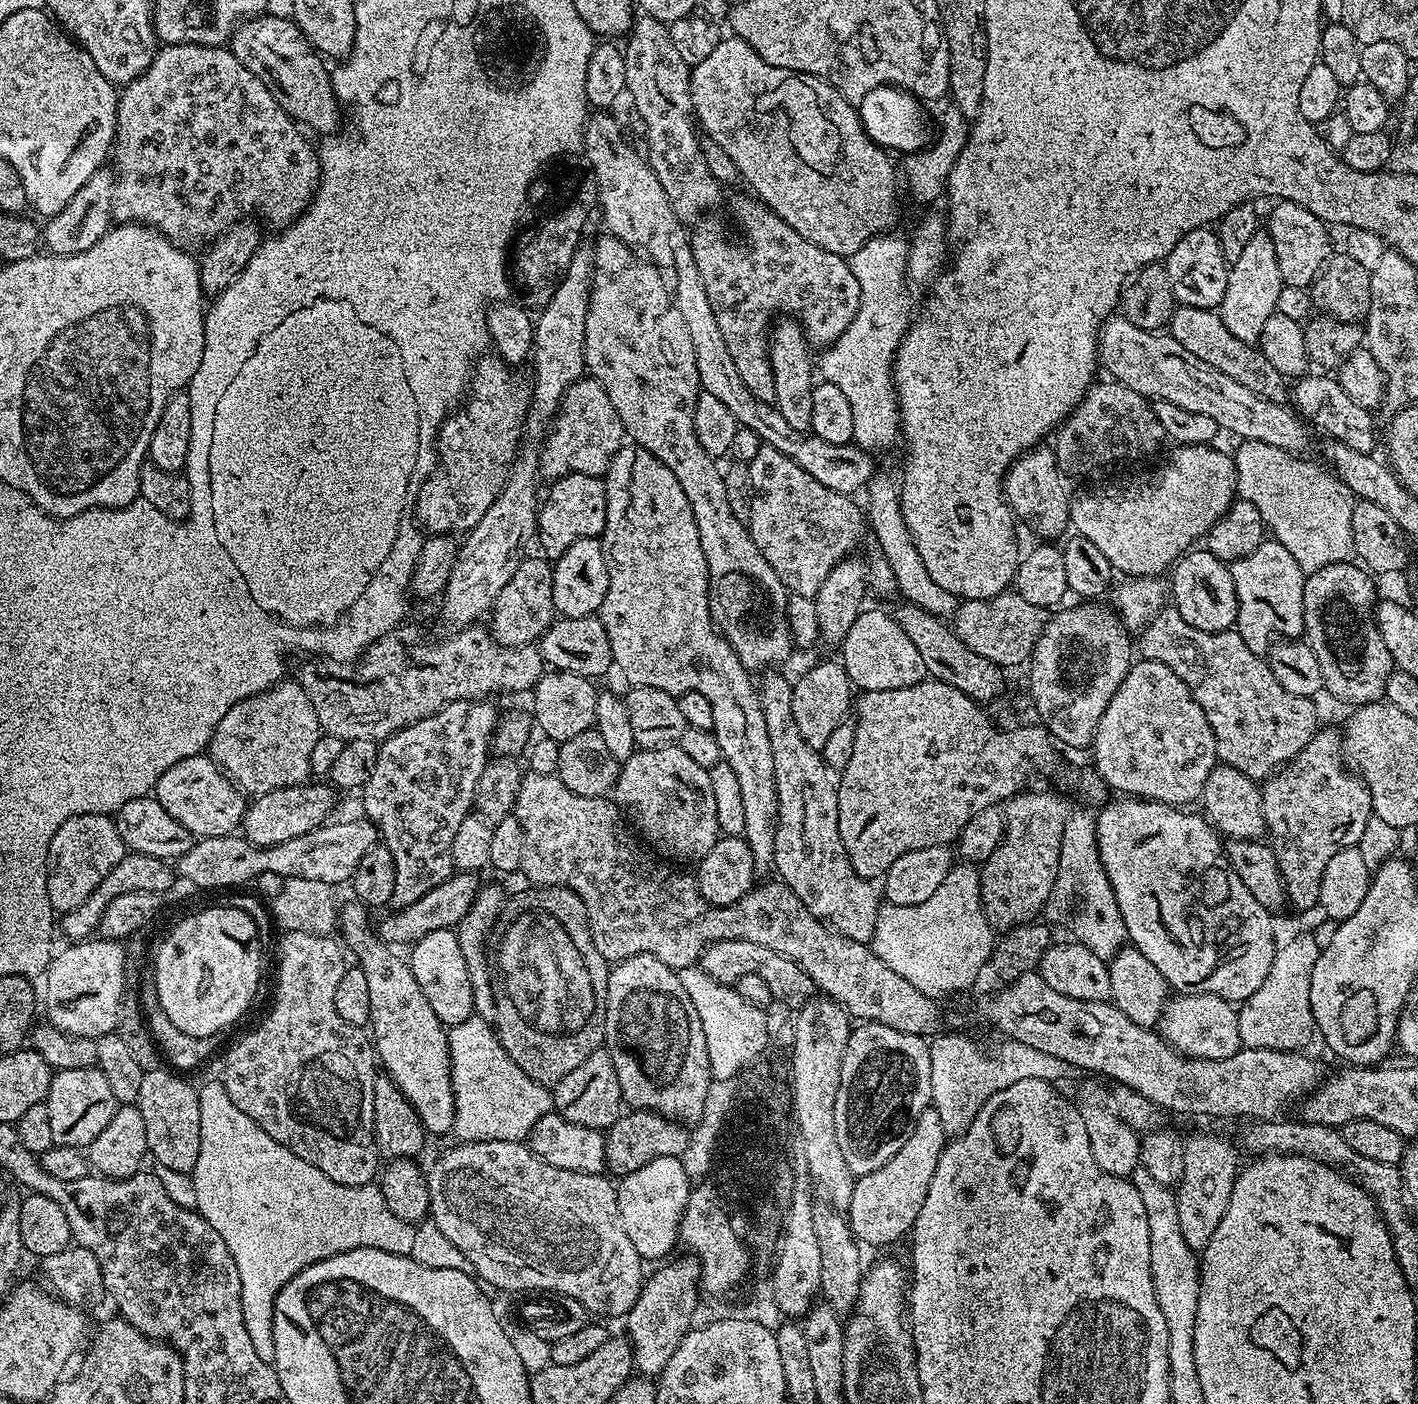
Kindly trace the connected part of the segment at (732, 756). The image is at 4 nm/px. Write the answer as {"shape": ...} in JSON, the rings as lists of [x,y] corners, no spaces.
{"shape":[[[631,442],[616,451],[603,482],[606,490],[606,526],[602,533],[602,547],[608,571],[608,589],[598,615],[602,626],[606,626],[606,638],[610,638],[615,671],[620,671],[629,680],[627,683],[637,688],[666,690],[674,697],[698,690],[698,694],[709,700],[714,709],[711,732],[716,735],[722,760],[729,763],[738,776],[745,818],[743,838],[750,846],[750,854],[754,854],[757,869],[771,869],[778,808],[774,753],[770,750],[770,737],[766,734],[766,717],[762,714],[757,685],[732,647],[712,625],[708,609],[706,558],[702,554],[694,510],[690,510],[690,502],[686,502],[686,494],[682,486],[678,486],[678,478],[674,478],[674,474],[670,474],[670,470],[666,470],[654,454],[650,454],[650,450]]]}

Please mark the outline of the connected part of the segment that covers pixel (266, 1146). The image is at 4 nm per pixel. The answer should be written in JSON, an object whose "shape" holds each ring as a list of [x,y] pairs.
{"shape":[[[219,1079],[206,1081],[204,1085],[199,1085],[198,1091],[198,1106],[202,1110],[202,1146],[198,1150],[196,1168],[190,1174],[197,1190],[195,1211],[210,1222],[218,1234],[222,1234],[222,1242],[226,1242],[234,1258],[234,1266],[238,1266],[238,1278],[242,1278],[242,1318],[246,1322],[246,1331],[250,1333],[250,1342],[258,1358],[272,1364],[274,1302],[290,1278],[320,1260],[359,1248],[410,1256],[416,1229],[409,1221],[398,1218],[390,1206],[386,1206],[379,1183],[342,1186],[326,1178],[318,1166],[302,1162],[298,1154],[290,1154],[286,1146],[274,1142],[274,1138],[270,1138],[258,1122],[246,1118],[246,1114],[230,1102],[230,1094],[226,1094]]]}

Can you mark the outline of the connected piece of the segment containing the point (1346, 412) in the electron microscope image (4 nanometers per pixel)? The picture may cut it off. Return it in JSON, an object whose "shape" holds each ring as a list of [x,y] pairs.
{"shape":[[[1313,374],[1301,377],[1292,388],[1292,402],[1297,413],[1309,424],[1314,424],[1318,429],[1324,432],[1329,439],[1338,440],[1346,446],[1351,446],[1354,450],[1363,453],[1373,453],[1375,451],[1374,444],[1376,442],[1376,432],[1374,430],[1373,413],[1357,404],[1356,400],[1344,391],[1341,384],[1337,382],[1335,377],[1328,374],[1320,374],[1324,376],[1312,376]]]}

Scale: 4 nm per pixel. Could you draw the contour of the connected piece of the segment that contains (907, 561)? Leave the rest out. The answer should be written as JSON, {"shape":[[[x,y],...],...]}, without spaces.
{"shape":[[[873,475],[866,485],[866,493],[868,492],[866,524],[871,535],[873,532],[877,542],[880,543],[879,555],[884,556],[886,562],[890,562],[890,570],[894,570],[896,591],[905,601],[925,608],[930,614],[941,618],[951,617],[958,607],[958,597],[950,594],[950,590],[942,590],[942,586],[938,586],[938,582],[934,582],[934,578],[930,578],[926,566],[910,538],[910,530],[906,530],[906,518],[902,518],[897,481],[880,475]]]}

